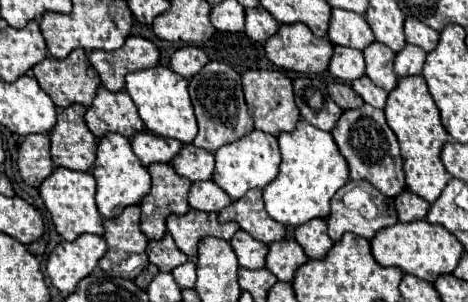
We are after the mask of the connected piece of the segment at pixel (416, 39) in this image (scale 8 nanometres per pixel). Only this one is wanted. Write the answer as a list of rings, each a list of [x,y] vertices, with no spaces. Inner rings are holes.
[[[406,18],[404,32],[406,32],[406,42],[416,44],[416,46],[424,48],[426,52],[430,52],[438,44],[438,36],[440,36],[436,30],[428,28],[424,22],[420,22],[416,18]]]

